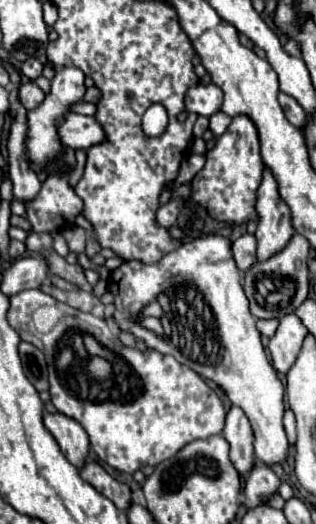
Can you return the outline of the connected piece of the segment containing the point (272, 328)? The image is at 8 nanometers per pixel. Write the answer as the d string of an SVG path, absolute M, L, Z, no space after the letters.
M259 319L257 321L257 329L261 331L261 335L267 335L267 337L271 337L277 331L277 325L279 325L277 319Z

